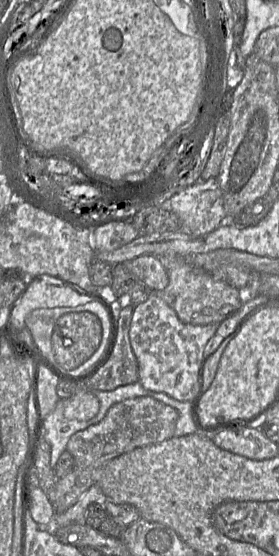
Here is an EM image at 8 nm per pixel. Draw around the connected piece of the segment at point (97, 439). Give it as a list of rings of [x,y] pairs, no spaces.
[[[151,397],[129,399],[113,405],[96,425],[73,434],[66,447],[74,458],[73,469],[56,480],[51,503],[56,513],[64,513],[94,485],[92,473],[108,461],[136,448],[174,437],[178,412]]]

